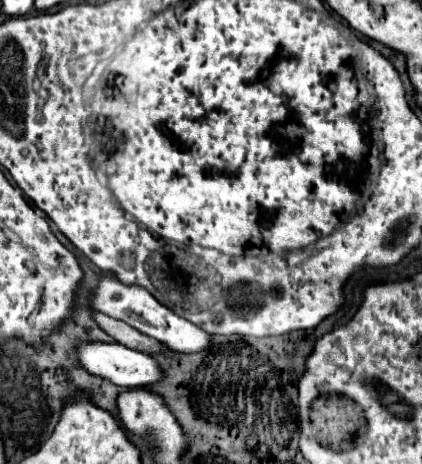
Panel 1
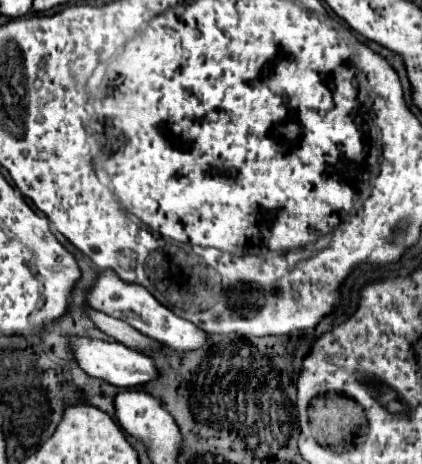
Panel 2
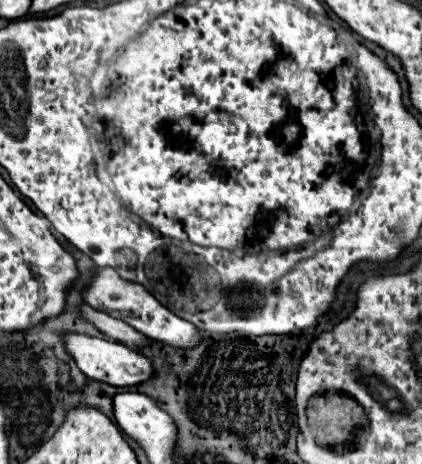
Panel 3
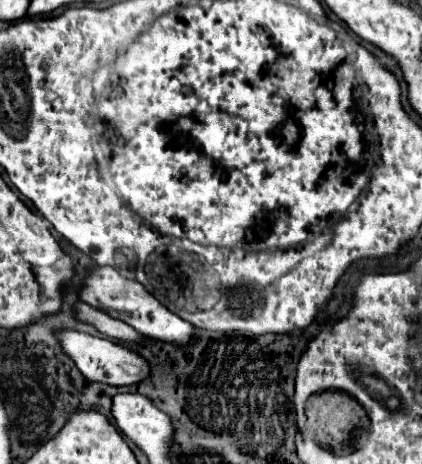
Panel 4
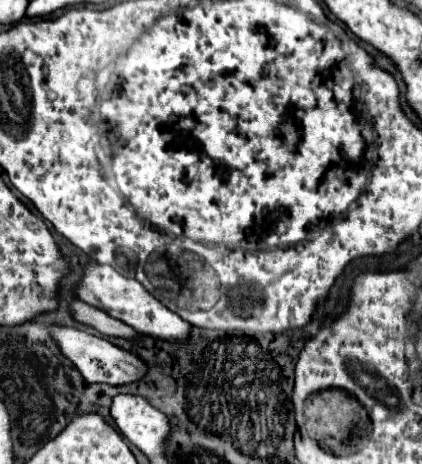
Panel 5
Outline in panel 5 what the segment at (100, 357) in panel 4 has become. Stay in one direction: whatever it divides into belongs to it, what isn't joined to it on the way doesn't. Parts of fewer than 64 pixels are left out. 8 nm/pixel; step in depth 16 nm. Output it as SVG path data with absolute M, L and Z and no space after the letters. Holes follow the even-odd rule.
M52 328L50 334L54 336L54 340L58 340L58 346L64 352L64 356L68 356L74 362L74 366L82 372L84 380L88 382L106 382L112 386L120 386L138 382L148 374L148 366L140 356L112 344L106 338L98 338L74 328Z

